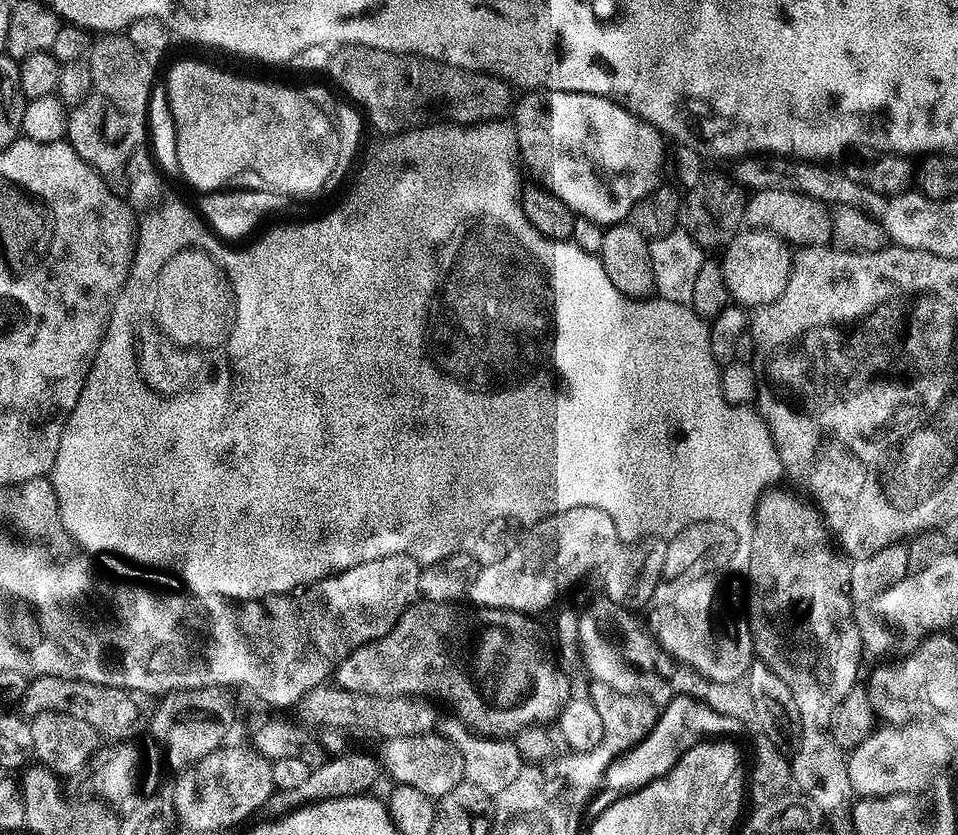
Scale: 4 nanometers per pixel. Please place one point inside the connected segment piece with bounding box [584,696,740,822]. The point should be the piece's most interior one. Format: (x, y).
(686, 720)

